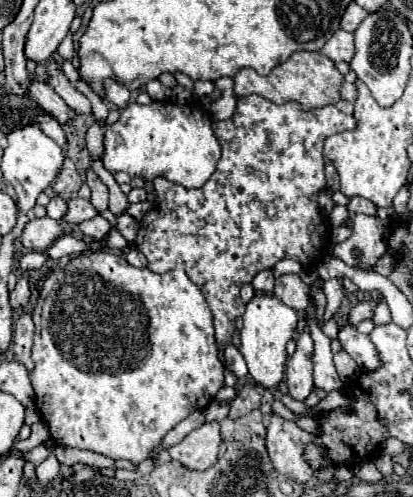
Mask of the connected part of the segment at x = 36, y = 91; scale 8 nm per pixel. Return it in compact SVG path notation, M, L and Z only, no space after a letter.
M35 80L35 84L31 84L29 92L31 92L31 98L35 98L37 104L39 104L47 114L51 114L59 124L67 124L67 122L71 122L71 120L77 116L77 112L75 112L73 108L69 108L69 106L61 100L61 96L59 96L47 82L37 82L37 80Z

